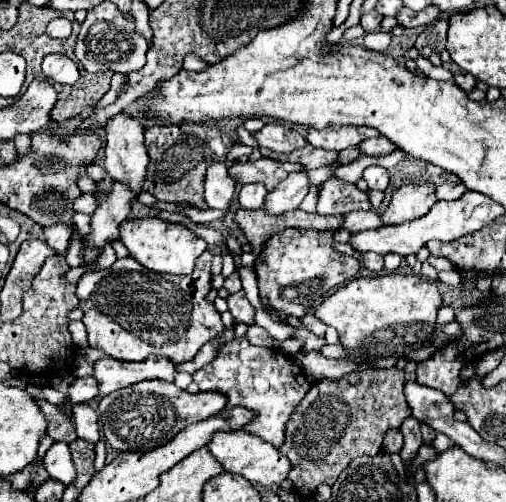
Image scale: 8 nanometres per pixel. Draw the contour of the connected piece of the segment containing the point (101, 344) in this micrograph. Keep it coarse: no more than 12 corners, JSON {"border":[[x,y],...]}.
{"border":[[134,257],[84,273],[88,345],[120,361],[192,361],[224,329],[192,275]]}

